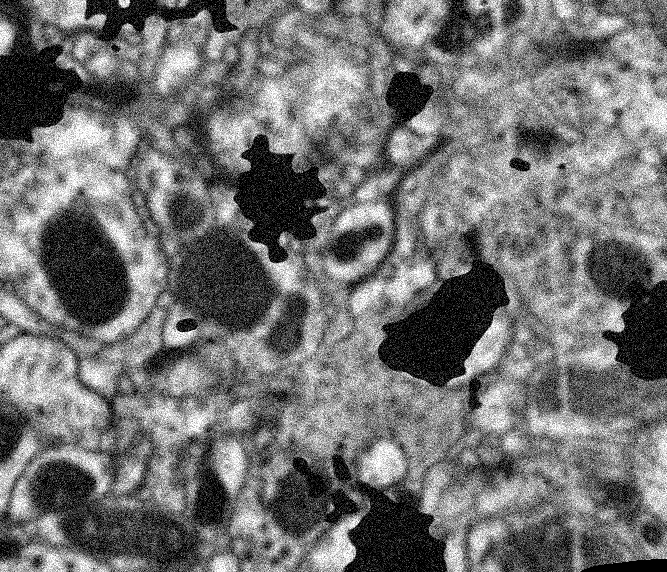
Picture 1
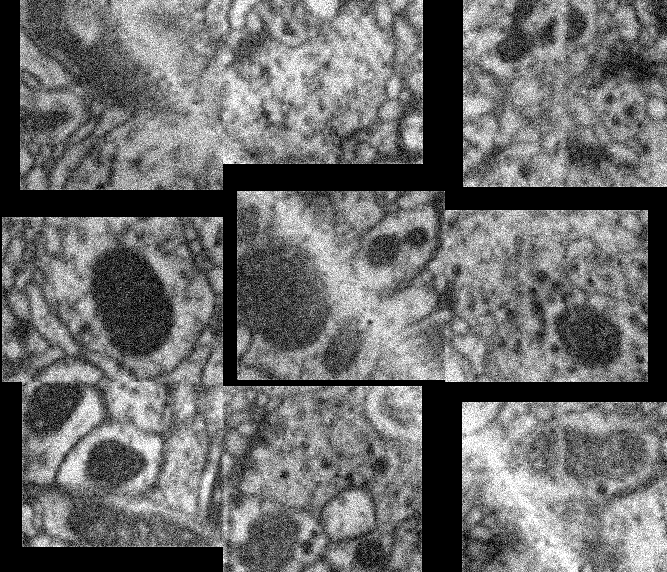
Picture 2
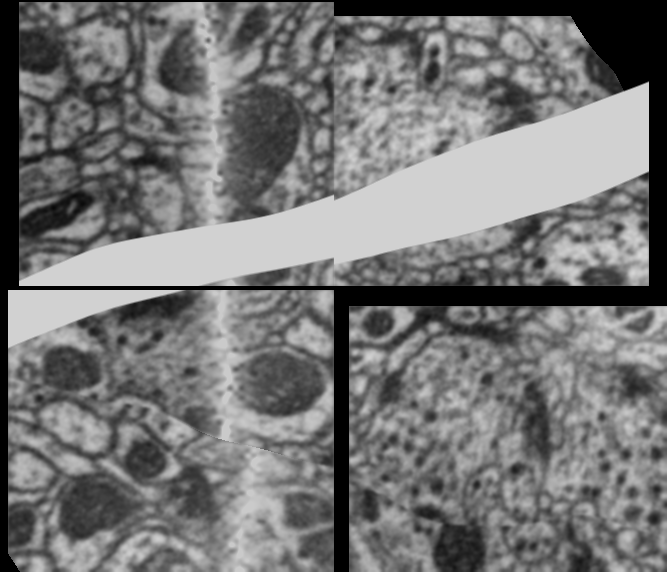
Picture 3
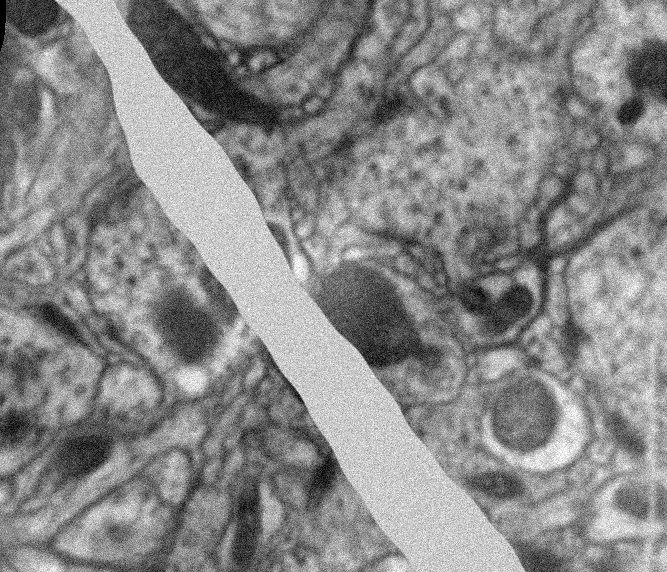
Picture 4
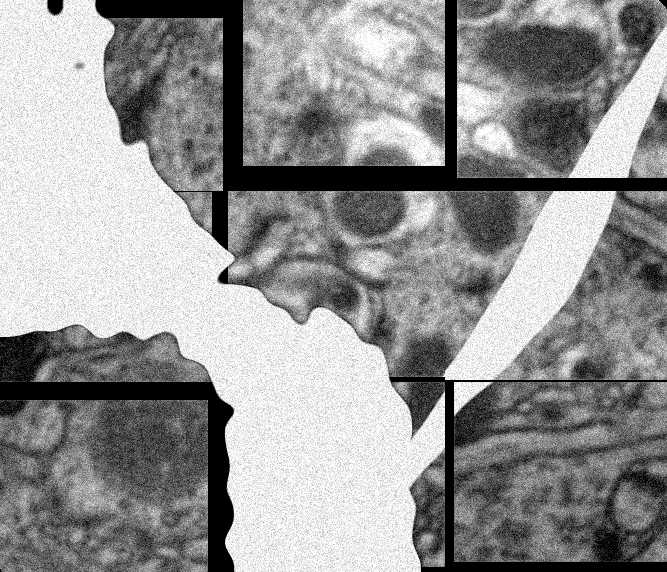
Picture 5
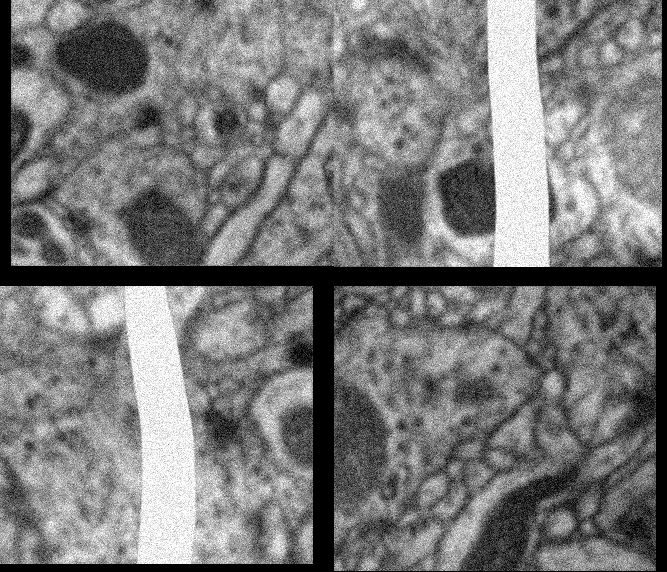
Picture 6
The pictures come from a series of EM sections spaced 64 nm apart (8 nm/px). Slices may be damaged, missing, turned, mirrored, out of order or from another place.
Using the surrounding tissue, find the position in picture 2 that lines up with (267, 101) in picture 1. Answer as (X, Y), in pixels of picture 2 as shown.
(285, 73)

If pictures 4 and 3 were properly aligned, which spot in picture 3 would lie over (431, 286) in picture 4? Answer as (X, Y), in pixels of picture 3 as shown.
(317, 169)

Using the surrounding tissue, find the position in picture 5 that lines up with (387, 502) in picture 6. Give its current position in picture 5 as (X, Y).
(162, 526)

